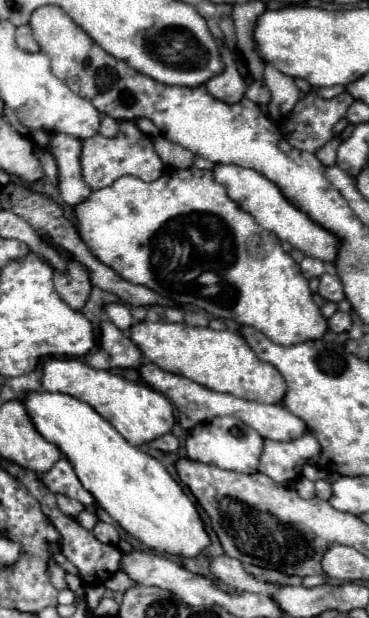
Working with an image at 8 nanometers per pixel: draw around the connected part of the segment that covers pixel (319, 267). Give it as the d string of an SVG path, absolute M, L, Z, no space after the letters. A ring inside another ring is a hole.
M306 256L300 262L300 268L302 268L302 274L306 278L318 278L318 276L322 276L328 270L328 266L322 260L316 260L316 258L310 258L310 256Z

